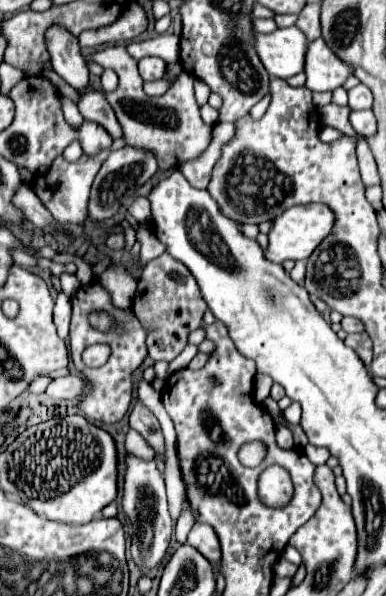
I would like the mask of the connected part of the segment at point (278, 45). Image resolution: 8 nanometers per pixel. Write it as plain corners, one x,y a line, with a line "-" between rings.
296,26
256,36
256,52
268,74
284,80
304,70
306,48
308,38
304,38
304,32

